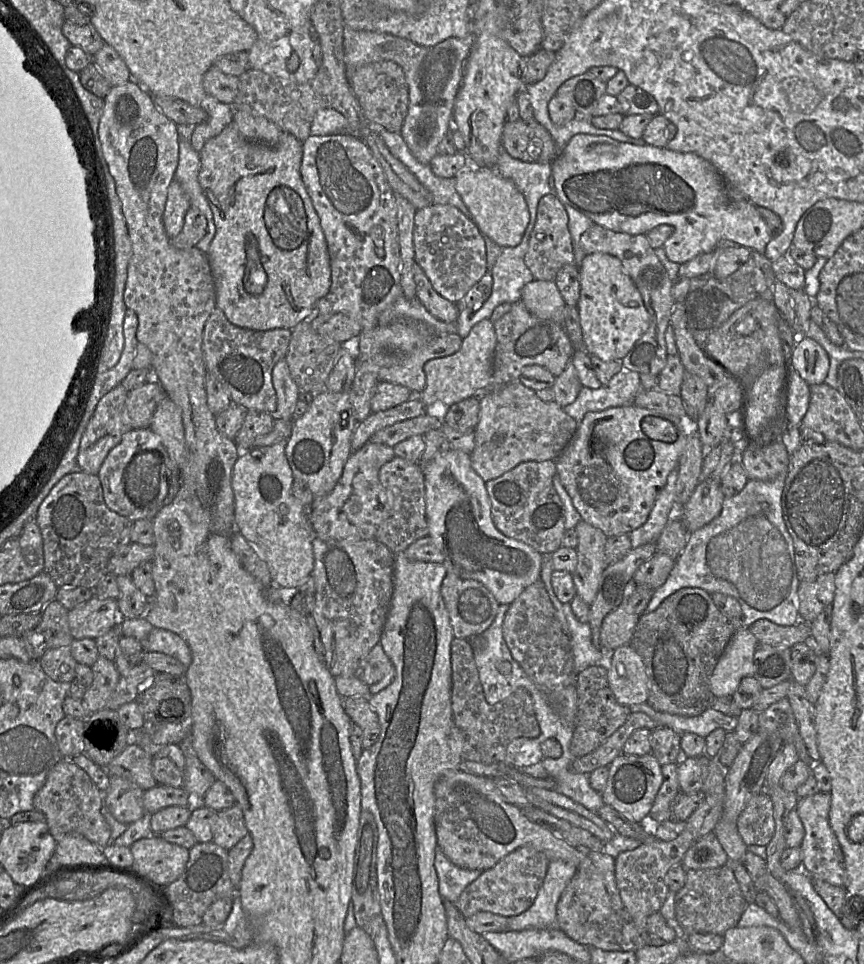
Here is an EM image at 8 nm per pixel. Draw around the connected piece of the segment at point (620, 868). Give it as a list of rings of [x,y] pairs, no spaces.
[[[683,830],[674,840],[654,839],[613,857],[617,888],[624,906],[639,929],[647,931],[648,917],[660,910],[670,891],[665,881],[667,872],[682,864],[685,853],[697,840],[690,831]]]

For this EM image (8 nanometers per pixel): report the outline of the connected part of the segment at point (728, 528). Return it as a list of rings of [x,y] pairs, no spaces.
[[[785,475],[771,481],[749,479],[741,492],[725,497],[719,516],[690,533],[667,580],[655,589],[645,612],[656,610],[677,590],[694,587],[736,598],[742,608],[744,627],[760,619],[783,626],[800,624],[800,580],[781,501],[784,481]]]

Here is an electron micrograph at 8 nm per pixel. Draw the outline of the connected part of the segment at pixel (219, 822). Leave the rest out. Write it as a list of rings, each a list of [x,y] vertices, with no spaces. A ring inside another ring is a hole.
[[[234,805],[218,811],[213,818],[211,831],[212,842],[229,851],[248,834],[242,809]]]

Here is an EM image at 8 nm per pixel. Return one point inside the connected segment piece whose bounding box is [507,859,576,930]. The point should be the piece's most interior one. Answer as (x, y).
(542, 914)

